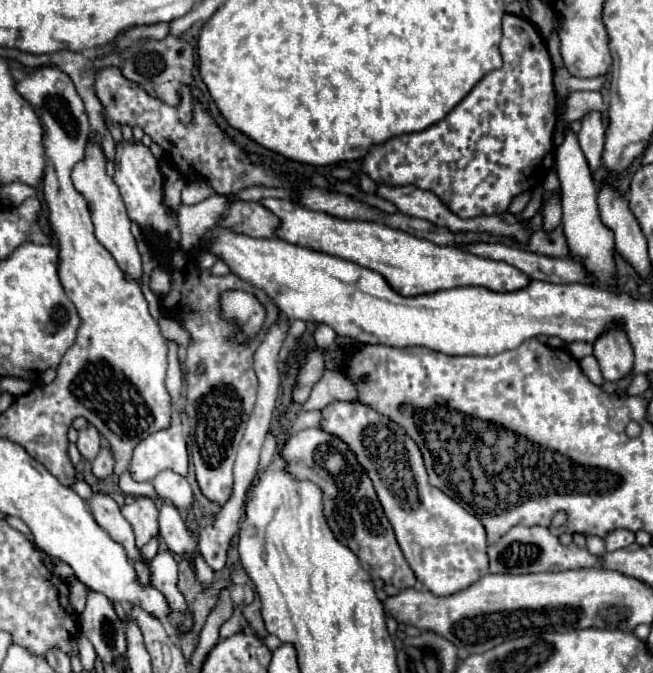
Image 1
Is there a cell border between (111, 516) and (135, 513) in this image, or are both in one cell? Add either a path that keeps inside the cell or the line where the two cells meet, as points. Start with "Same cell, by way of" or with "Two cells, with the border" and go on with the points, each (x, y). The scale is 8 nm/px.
Two cells, with the border (120, 508), (123, 517), (125, 517), (125, 519), (127, 519), (127, 521), (131, 524), (131, 527), (133, 527), (136, 544), (137, 547), (140, 548)

